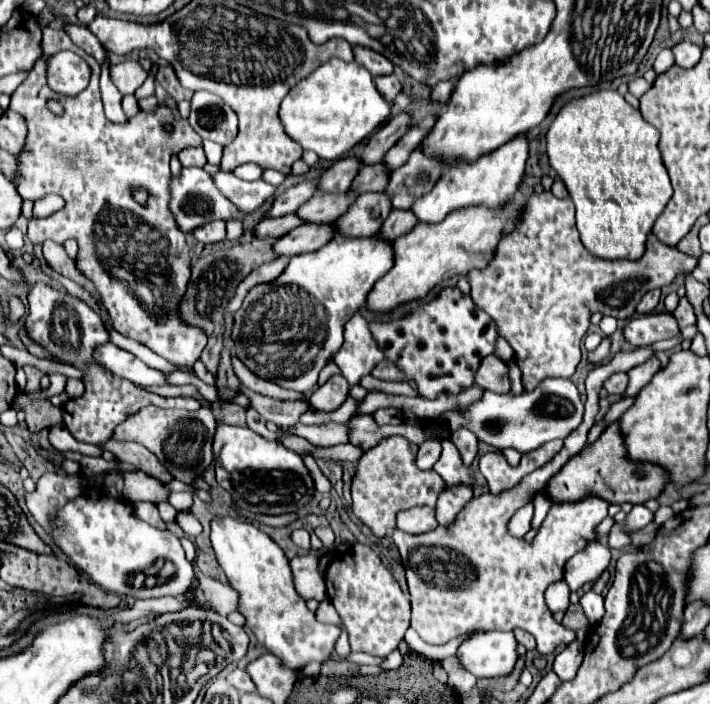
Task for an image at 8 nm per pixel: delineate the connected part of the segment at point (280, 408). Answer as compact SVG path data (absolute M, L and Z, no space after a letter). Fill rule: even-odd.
M245 386L239 388L241 394L247 394L251 400L251 408L255 408L265 420L277 424L279 428L291 428L299 422L301 414L305 414L307 410L313 410L313 406L309 406L307 400L295 400L295 402L281 402L281 400L273 400L261 394L253 394L251 390L247 390Z

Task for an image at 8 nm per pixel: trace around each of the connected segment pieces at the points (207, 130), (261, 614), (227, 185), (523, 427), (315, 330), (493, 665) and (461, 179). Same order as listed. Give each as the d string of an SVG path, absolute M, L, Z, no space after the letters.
M195 92L191 98L191 128L203 138L227 146L237 134L237 114L219 96Z
M235 518L211 520L211 544L227 582L239 594L237 610L245 616L245 626L255 634L257 642L275 654L289 670L301 670L309 662L323 664L331 658L341 628L323 624L315 618L305 600L295 590L293 572L283 550L251 522Z
M217 172L211 178L213 178L215 186L219 188L219 192L223 196L227 196L229 202L239 206L239 210L243 210L243 214L253 212L255 208L259 208L277 190L275 186L271 186L263 180L243 182L239 178L235 178L231 172Z
M547 378L535 390L523 392L519 396L485 392L485 396L479 402L471 404L465 412L447 412L439 418L439 422L451 430L465 426L489 446L497 450L515 448L521 454L535 450L549 440L565 438L579 426L581 420L583 402L579 398L577 386L567 378Z
M337 234L327 246L309 254L297 254L289 260L287 268L275 282L259 284L247 292L241 308L235 312L233 324L233 354L259 378L275 382L283 388L309 392L317 384L323 366L333 358L335 350L343 344L343 326L355 314L373 288L373 284L391 268L393 246L381 238L343 238Z
M479 628L461 642L457 656L477 678L505 676L517 662L517 640L511 632Z
M517 136L511 142L499 146L495 152L481 156L475 164L447 166L447 170L443 170L443 178L439 178L439 182L429 194L425 194L423 198L419 198L419 202L415 202L415 206L411 206L411 212L415 214L417 222L437 224L449 212L455 212L459 208L487 206L491 210L497 210L503 204L507 204L517 192L523 180L525 160L527 160L527 140L525 136Z

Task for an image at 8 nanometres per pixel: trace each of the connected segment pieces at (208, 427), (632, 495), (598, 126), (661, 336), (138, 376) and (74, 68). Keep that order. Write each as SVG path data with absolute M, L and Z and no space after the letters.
M147 406L127 418L123 424L115 428L113 440L129 440L129 442L139 442L143 444L149 452L153 452L161 464L173 474L175 480L181 480L187 486L193 486L197 478L205 474L209 468L213 454L211 454L211 444L213 444L213 434L215 434L215 416L211 410L199 408L195 412L187 410L163 410L157 406Z
M617 422L603 430L599 440L585 446L579 454L575 454L543 488L543 494L555 502L579 502L579 498L587 498L587 494L595 494L595 498L603 498L609 504L643 504L649 498L657 498L665 488L665 472L659 466L649 462L631 462L625 458L625 446L619 434Z
M599 90L567 100L551 122L545 142L549 164L565 182L575 204L577 230L581 234L583 246L593 256L607 260L641 258L645 252L645 238L673 194L669 174L657 148L659 132L649 122L645 122L641 112L633 108L617 90Z
M669 312L663 314L647 314L647 316L635 316L627 322L623 328L627 342L635 346L651 346L659 340L669 340L681 334L679 324L675 322L675 316Z
M111 342L105 344L105 346L99 346L95 358L111 374L127 378L127 380L131 380L135 384L143 384L143 386L167 386L169 384L165 372L149 368L137 356L133 356L131 352L127 352L123 348L117 348Z
M69 50L47 58L47 84L61 96L73 96L87 88L91 70L81 56Z

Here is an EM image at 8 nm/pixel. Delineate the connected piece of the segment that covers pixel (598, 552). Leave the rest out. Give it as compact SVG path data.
M591 542L585 550L577 552L565 564L565 582L569 584L571 592L577 592L583 584L599 580L603 570L609 566L611 552L601 542Z

